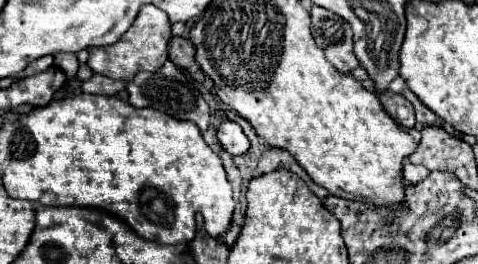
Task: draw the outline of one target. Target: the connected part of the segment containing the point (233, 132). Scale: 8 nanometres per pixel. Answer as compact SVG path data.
M226 120L224 124L218 126L218 142L232 156L240 156L250 148L250 142L248 142L246 134L242 132L242 126L232 120Z

